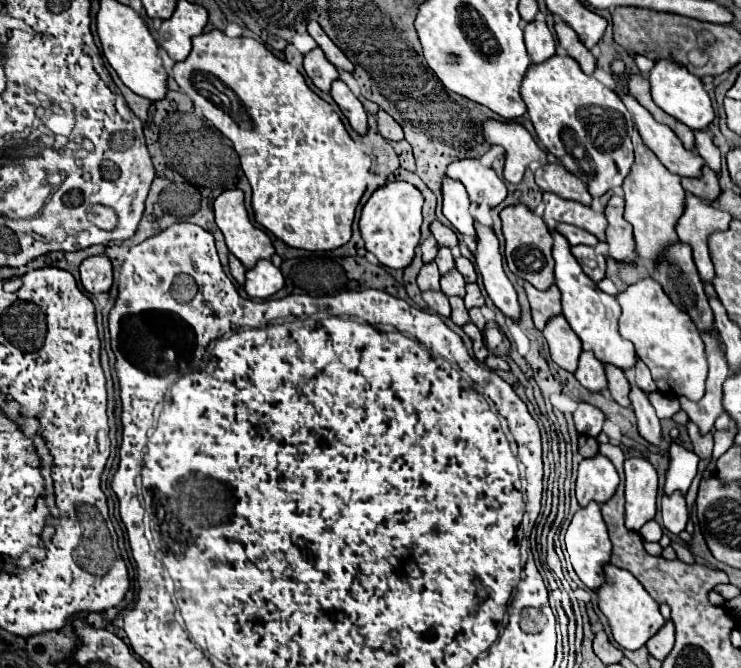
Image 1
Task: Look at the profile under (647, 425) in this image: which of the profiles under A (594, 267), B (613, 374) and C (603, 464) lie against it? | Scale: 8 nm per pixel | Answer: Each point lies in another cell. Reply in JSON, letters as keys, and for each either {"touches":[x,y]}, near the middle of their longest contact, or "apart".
{"A":"apart","B":{"touches":[628,395]},"C":"apart"}

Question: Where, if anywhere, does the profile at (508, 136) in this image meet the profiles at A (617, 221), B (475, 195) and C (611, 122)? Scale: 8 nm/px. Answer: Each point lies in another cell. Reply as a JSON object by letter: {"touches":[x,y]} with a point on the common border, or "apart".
{"A":"apart","B":{"touches":[505,181]},"C":{"touches":[543,147]}}

